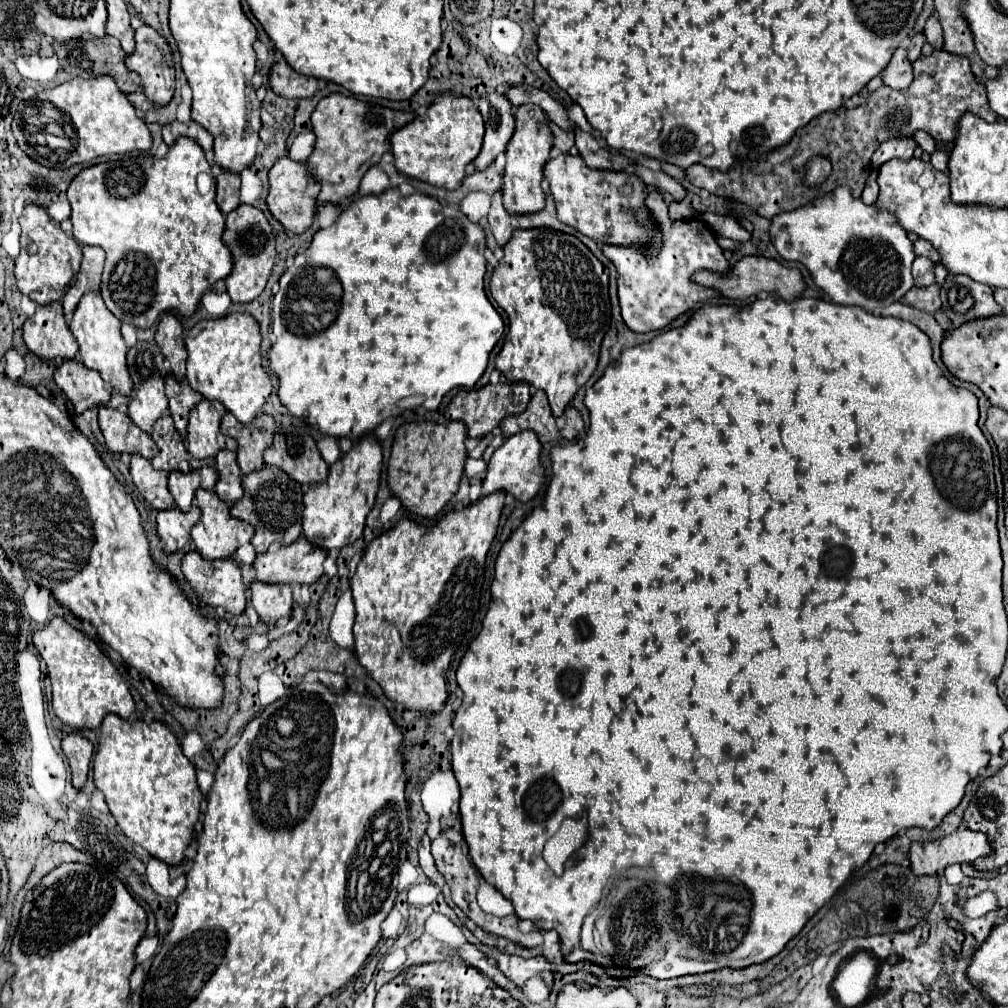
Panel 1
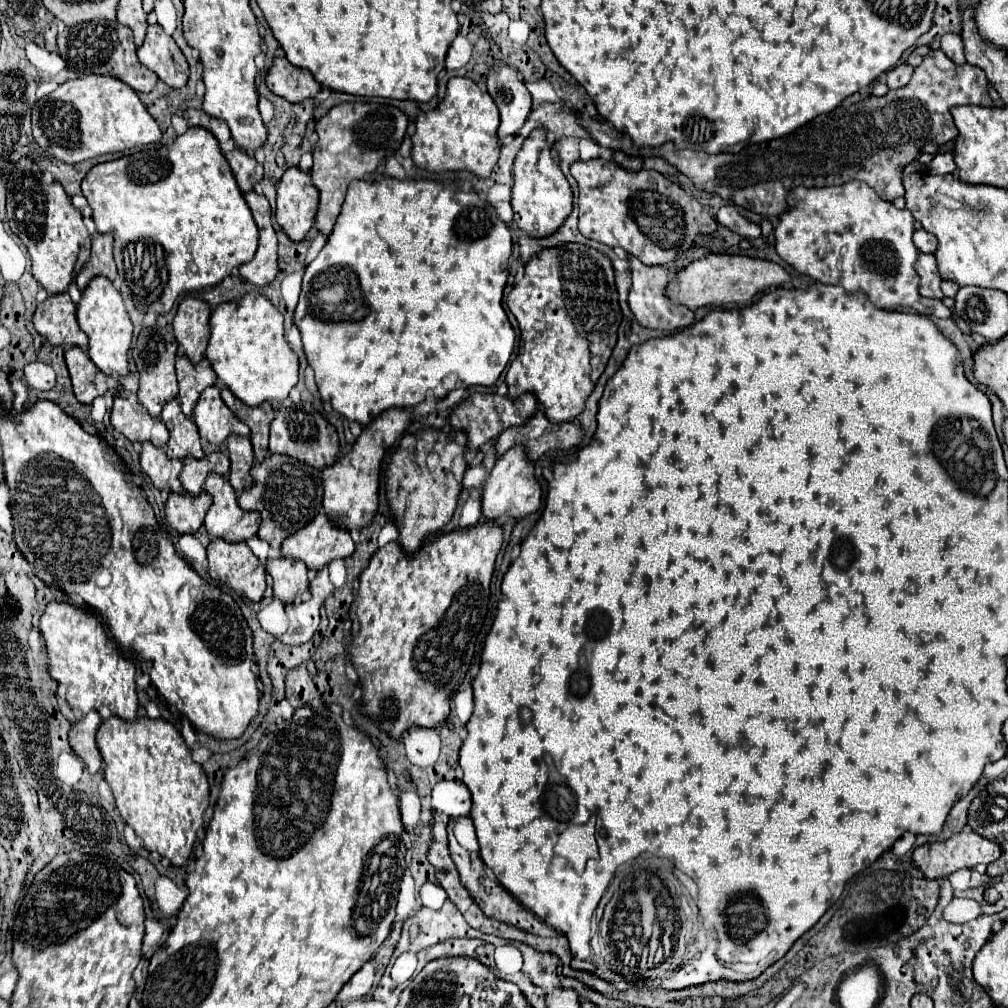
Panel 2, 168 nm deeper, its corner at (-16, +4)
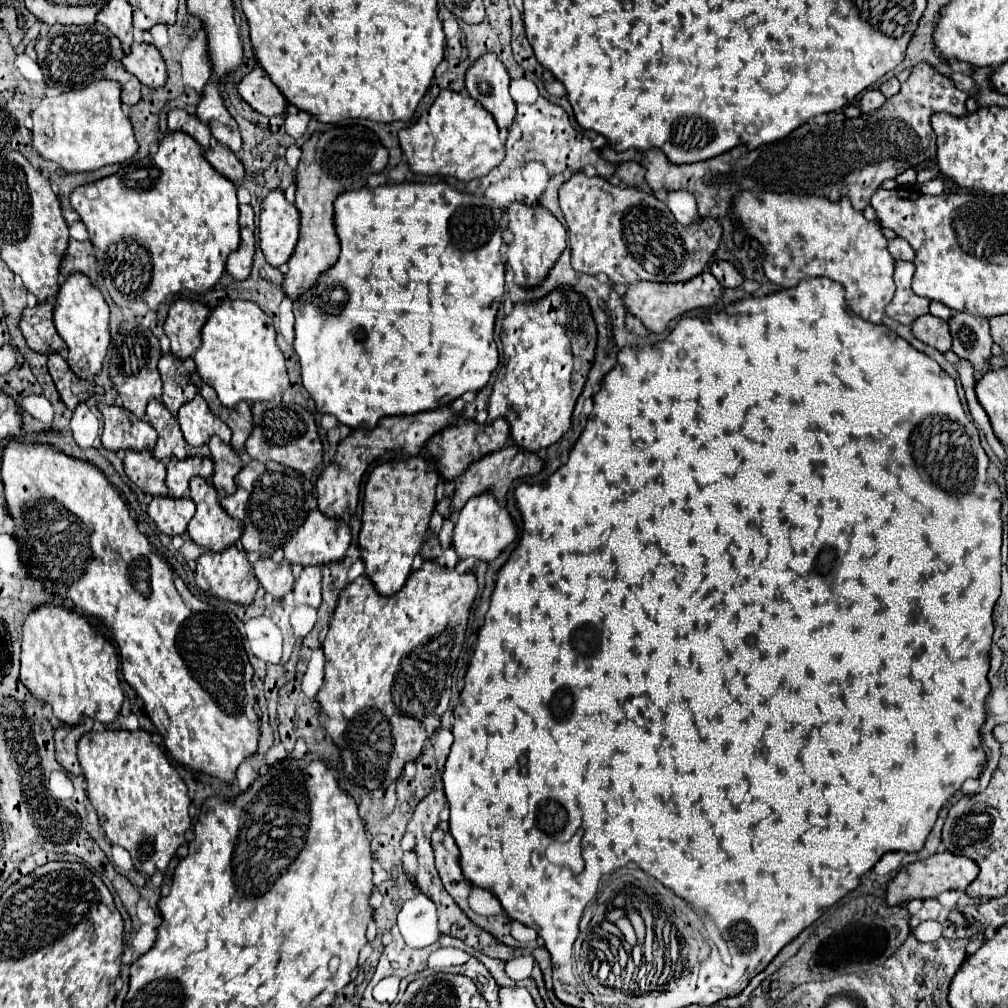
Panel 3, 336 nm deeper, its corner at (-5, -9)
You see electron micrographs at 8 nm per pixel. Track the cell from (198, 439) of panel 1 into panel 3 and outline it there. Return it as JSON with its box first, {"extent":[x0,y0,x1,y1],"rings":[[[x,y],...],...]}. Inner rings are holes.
{"extent":[177,395,231,447],"rings":[[[201,395],[193,397],[189,403],[185,403],[179,409],[177,421],[181,425],[185,441],[189,445],[193,445],[193,447],[205,445],[213,435],[221,437],[223,443],[231,441],[229,427],[211,413],[211,409],[207,407],[207,403],[205,403],[205,399]]]}

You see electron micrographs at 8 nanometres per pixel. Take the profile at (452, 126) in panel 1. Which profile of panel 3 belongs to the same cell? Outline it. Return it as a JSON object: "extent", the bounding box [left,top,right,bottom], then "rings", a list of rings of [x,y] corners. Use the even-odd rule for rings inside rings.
{"extent":[399,89,505,181],"rings":[[[443,89],[437,95],[431,109],[427,113],[423,113],[411,127],[399,131],[399,145],[403,149],[403,155],[407,157],[407,163],[413,173],[451,175],[451,177],[457,177],[459,181],[471,181],[475,177],[487,175],[505,157],[505,143],[501,143],[501,139],[499,139],[499,129],[495,125],[493,115],[477,99],[449,91],[449,89]]]}

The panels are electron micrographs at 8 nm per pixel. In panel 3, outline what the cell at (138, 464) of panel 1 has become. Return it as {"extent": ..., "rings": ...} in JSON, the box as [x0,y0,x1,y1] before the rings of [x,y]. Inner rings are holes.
{"extent":[125,451,167,495],"rings":[[[125,451],[125,473],[127,477],[143,491],[149,495],[167,495],[165,487],[165,463],[157,461],[151,451]]]}

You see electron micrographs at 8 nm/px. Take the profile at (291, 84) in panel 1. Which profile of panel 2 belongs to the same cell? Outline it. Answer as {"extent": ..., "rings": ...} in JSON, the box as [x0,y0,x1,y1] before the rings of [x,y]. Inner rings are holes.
{"extent":[268,58,320,102],"rings":[[[276,58],[268,76],[268,88],[286,98],[288,102],[302,102],[306,98],[314,98],[320,92],[320,84],[312,78],[310,70],[292,66],[286,58]]]}

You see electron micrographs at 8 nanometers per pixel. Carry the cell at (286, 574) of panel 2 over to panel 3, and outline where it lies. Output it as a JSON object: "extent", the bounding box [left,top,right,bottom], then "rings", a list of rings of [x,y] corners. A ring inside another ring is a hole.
{"extent":[253,557,293,599],"rings":[[[261,557],[257,563],[253,563],[255,577],[259,579],[261,587],[273,597],[273,599],[283,599],[291,589],[293,589],[293,573],[291,565],[281,561],[275,563],[269,557]]]}

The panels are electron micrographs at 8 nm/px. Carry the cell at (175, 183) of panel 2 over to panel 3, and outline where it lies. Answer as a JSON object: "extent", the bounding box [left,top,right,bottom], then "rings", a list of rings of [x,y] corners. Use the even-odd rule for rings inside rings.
{"extent":[69,133,239,317],"rings":[[[167,133],[161,143],[159,143],[159,149],[157,153],[151,157],[151,165],[127,165],[123,169],[119,169],[115,175],[111,177],[105,177],[105,179],[99,179],[95,183],[89,183],[89,185],[81,185],[77,187],[71,197],[69,197],[69,203],[71,207],[79,213],[81,221],[87,225],[87,231],[89,231],[89,239],[91,243],[95,245],[95,251],[97,251],[97,263],[99,263],[99,271],[103,275],[103,281],[105,281],[105,287],[111,295],[111,299],[123,307],[123,309],[129,309],[135,317],[143,317],[149,309],[159,309],[159,305],[167,299],[167,297],[173,297],[177,293],[181,293],[183,289],[189,289],[193,293],[207,293],[223,275],[225,271],[225,261],[229,257],[231,251],[235,251],[239,247],[239,209],[237,209],[237,195],[235,195],[235,183],[229,181],[227,177],[221,177],[213,167],[211,163],[203,157],[203,151],[201,151],[201,145],[191,137],[191,135],[185,135],[185,133]]]}

